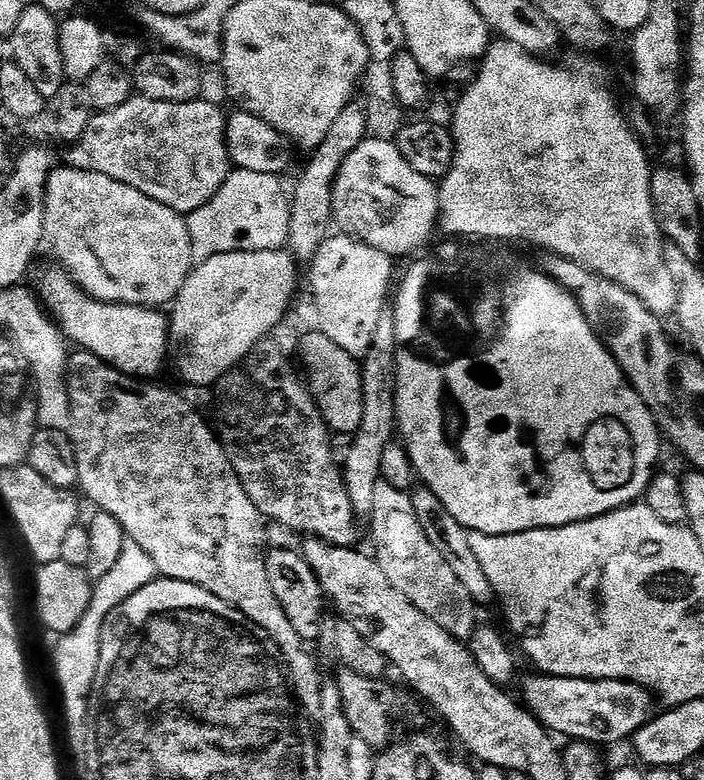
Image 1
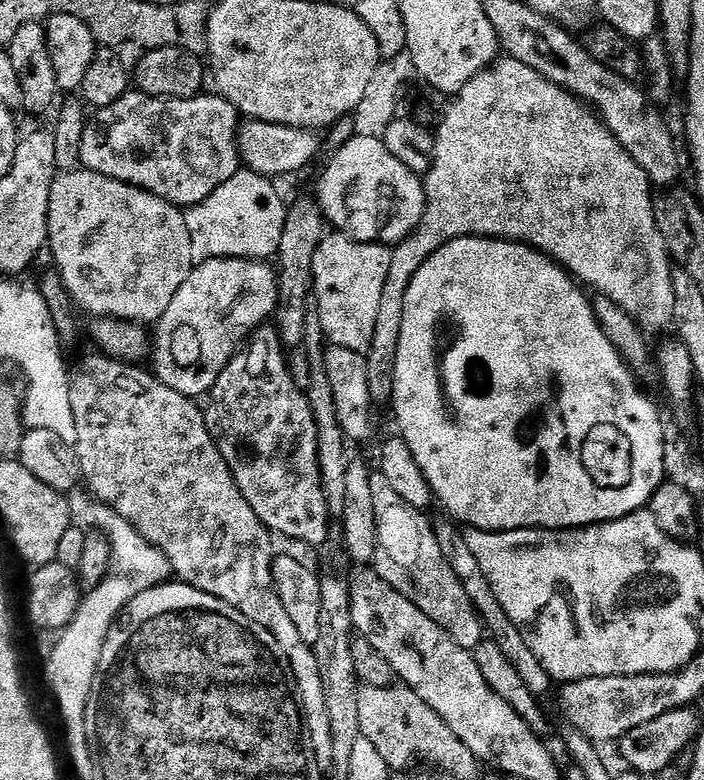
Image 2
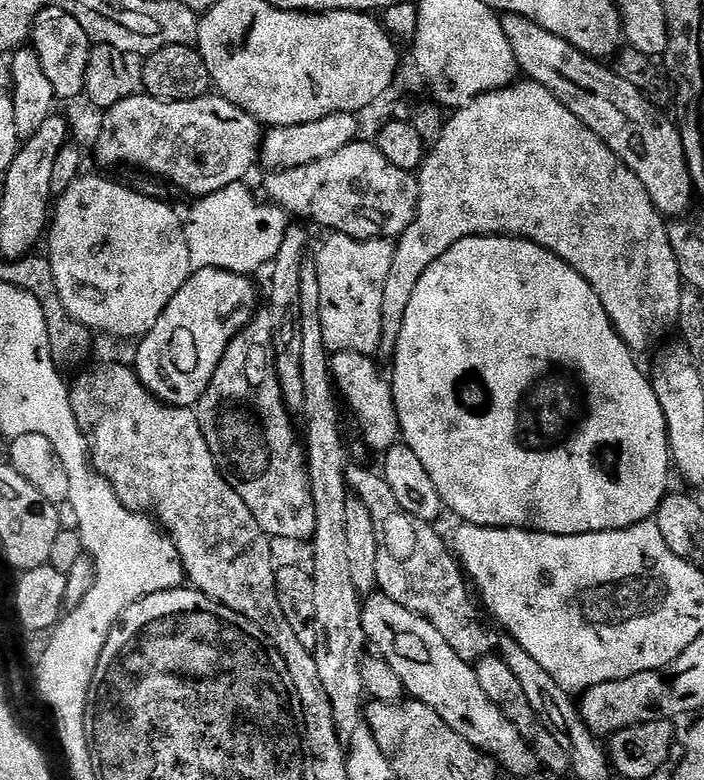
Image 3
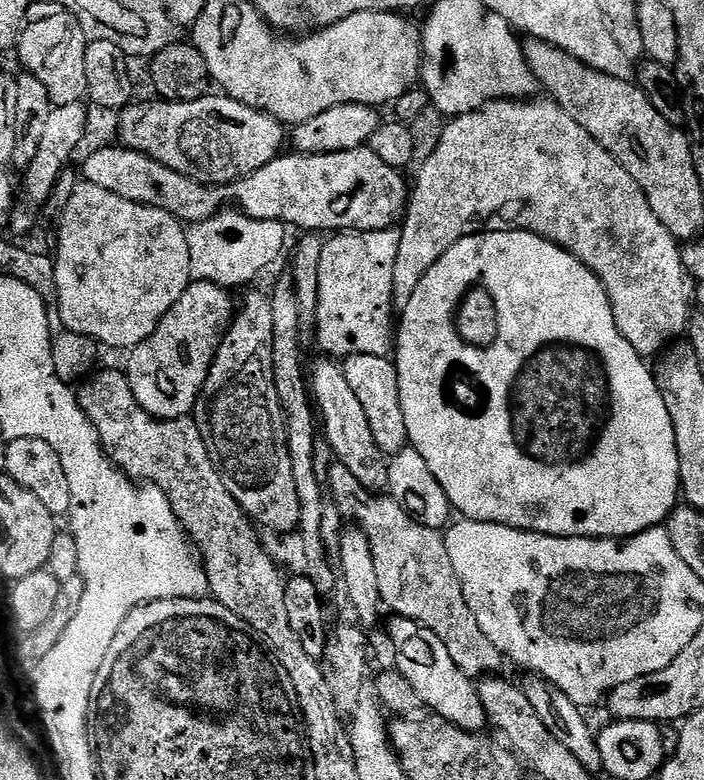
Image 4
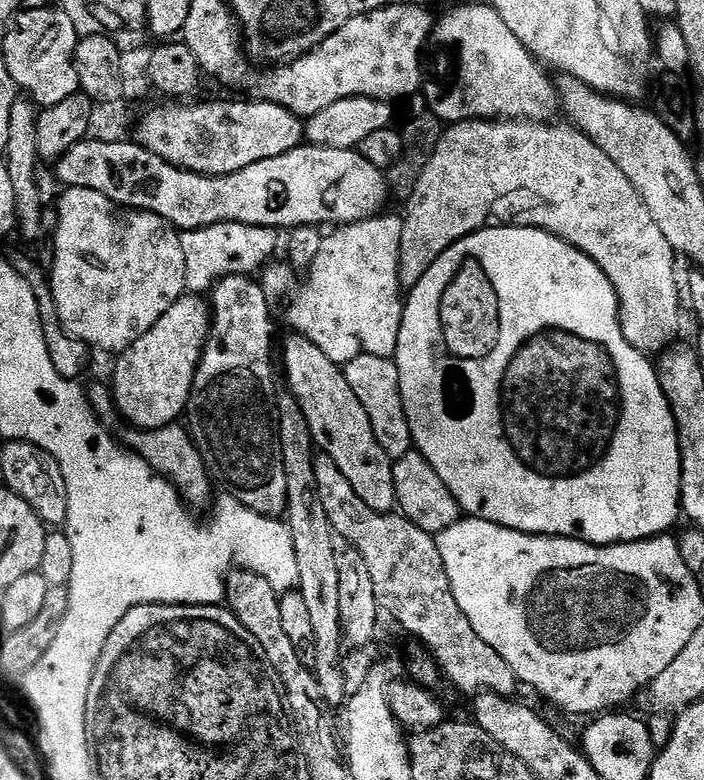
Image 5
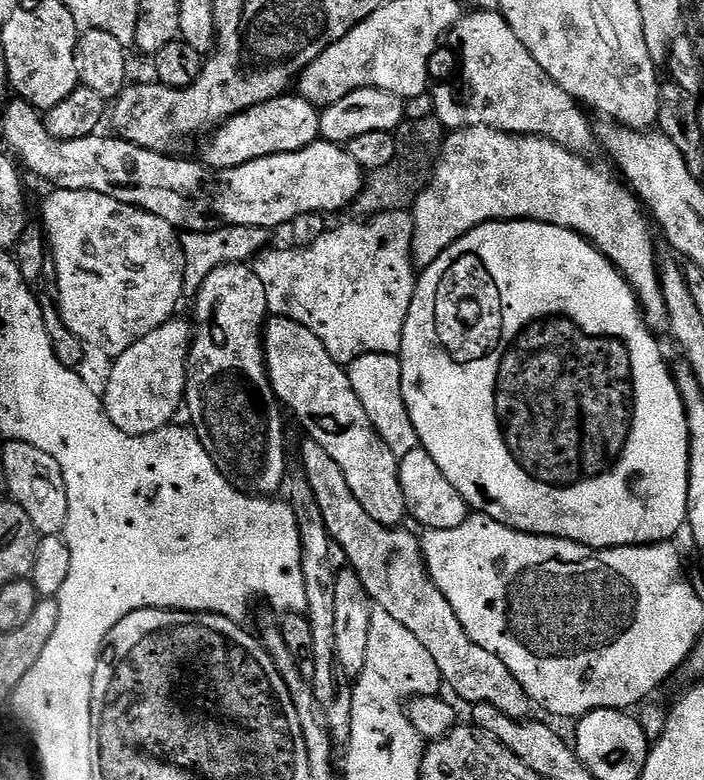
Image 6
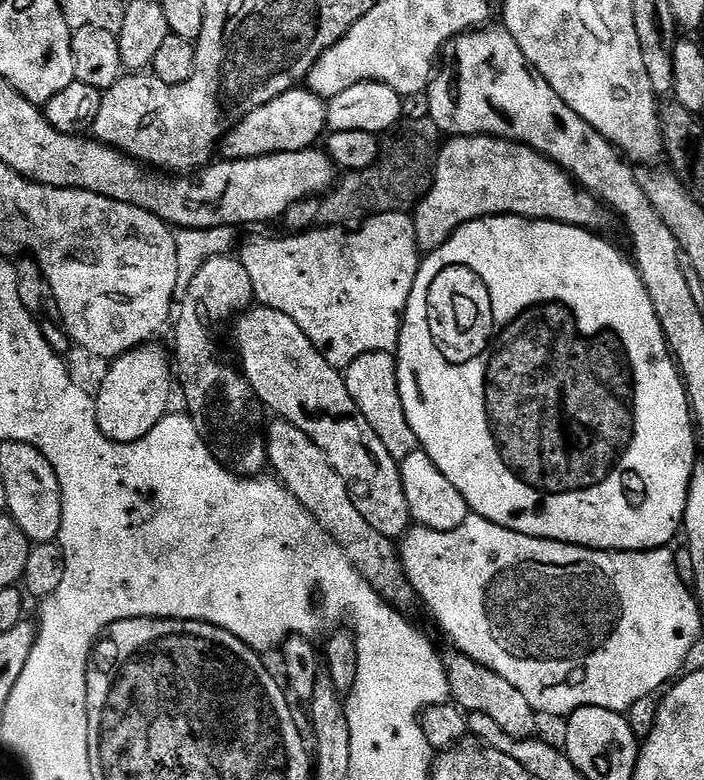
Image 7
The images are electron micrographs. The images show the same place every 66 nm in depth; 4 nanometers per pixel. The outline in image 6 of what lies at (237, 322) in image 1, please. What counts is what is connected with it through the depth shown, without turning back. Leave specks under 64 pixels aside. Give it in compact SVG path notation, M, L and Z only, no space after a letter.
M181 318L167 320L158 330L150 330L146 338L134 342L121 356L111 361L112 369L108 372L108 381L102 387L104 409L114 426L122 430L122 434L145 436L156 432L159 428L167 428L173 423L176 411L181 411L185 403L184 388L188 385L188 351L192 349L194 328Z

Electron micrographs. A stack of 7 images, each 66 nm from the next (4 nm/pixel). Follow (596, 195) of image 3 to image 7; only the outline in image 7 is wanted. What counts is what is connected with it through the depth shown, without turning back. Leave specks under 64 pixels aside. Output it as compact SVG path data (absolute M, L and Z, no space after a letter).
M495 136L451 137L451 139L441 147L440 157L436 163L436 181L433 182L432 189L424 195L424 199L421 200L414 209L416 237L418 238L420 251L424 254L433 252L435 248L441 248L441 246L446 243L460 227L464 224L468 224L472 220L481 220L483 216L524 216L527 220L553 220L559 224L573 224L579 228L600 230L600 227L602 227L608 220L607 214L609 215L606 211L605 205L601 203L601 201L597 200L591 192L584 191L584 189L576 183L573 177L569 176L563 168L559 168L550 158L546 158L541 152L535 152L534 149L526 147L525 144L514 144L511 140L497 140Z

